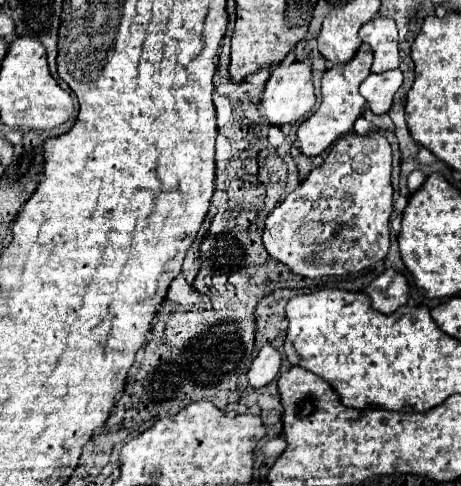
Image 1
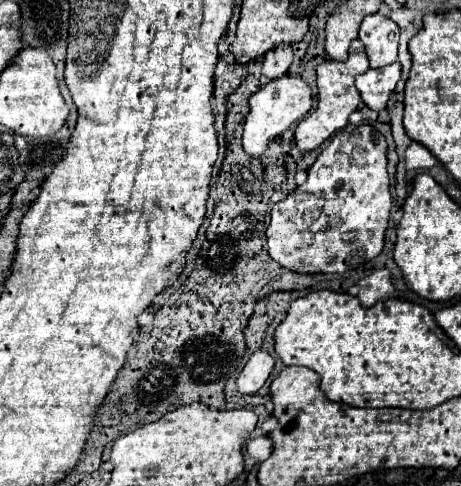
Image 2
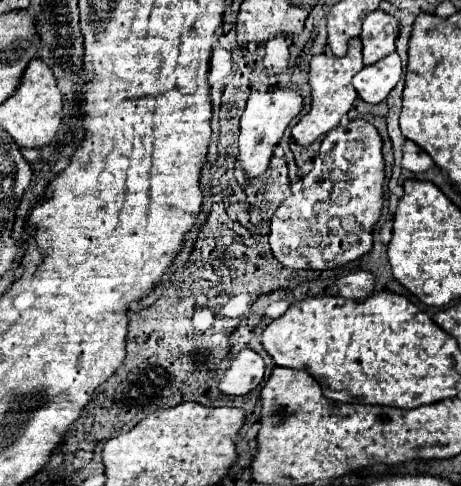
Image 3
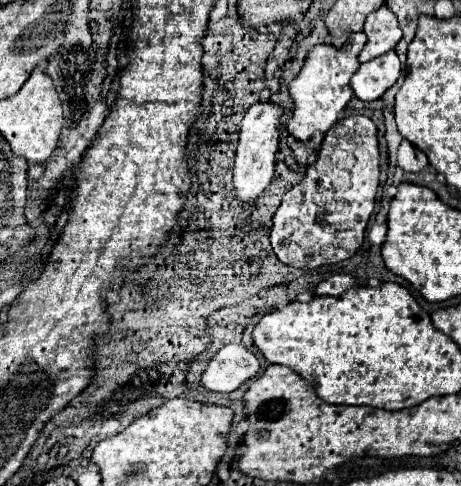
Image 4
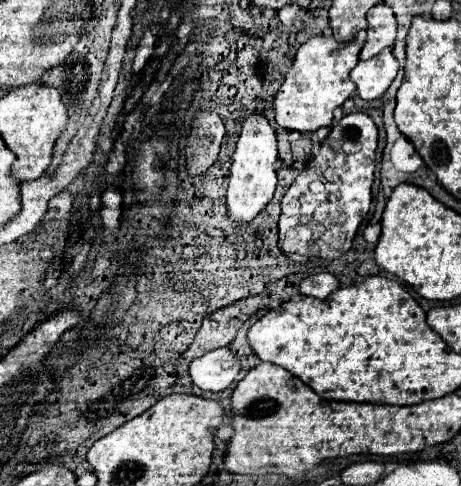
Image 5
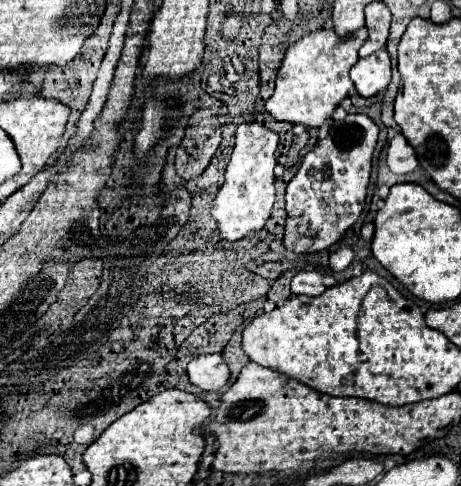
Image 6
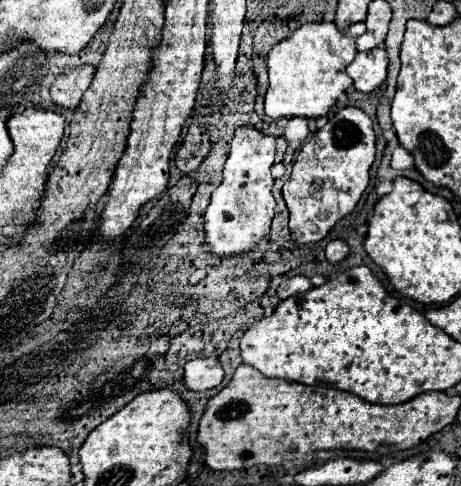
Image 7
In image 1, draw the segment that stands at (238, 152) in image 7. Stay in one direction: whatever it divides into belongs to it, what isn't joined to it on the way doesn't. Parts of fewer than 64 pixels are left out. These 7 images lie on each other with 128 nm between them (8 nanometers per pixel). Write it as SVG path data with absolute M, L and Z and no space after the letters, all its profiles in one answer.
M294 62L290 66L278 64L272 70L270 80L266 82L262 100L258 104L258 114L270 126L284 126L290 122L294 124L314 108L314 102L316 102L316 96L314 96L314 86L312 86L312 78L310 78L310 68L306 64L300 64L300 62Z

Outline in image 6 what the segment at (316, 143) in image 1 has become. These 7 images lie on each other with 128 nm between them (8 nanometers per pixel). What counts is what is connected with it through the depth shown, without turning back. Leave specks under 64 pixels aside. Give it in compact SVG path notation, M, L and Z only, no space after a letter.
M320 28L316 32L308 32L298 42L294 42L282 58L282 66L276 76L276 88L274 94L266 100L266 112L270 112L272 118L290 122L290 124L302 124L310 128L322 126L336 106L346 98L354 94L354 84L348 76L348 70L358 62L358 50L366 42L368 30L360 28L358 32L340 38L334 30Z

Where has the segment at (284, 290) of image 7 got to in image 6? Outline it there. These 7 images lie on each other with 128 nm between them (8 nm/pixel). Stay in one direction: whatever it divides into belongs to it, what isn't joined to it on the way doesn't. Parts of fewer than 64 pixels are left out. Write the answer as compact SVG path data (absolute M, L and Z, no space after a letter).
M298 272L292 278L290 290L292 294L306 294L306 296L318 296L326 290L326 286L322 284L322 274L320 272Z

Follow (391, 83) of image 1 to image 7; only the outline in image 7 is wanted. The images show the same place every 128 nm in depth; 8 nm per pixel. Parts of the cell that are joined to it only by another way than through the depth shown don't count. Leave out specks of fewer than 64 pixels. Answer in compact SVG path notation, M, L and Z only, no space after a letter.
M384 48L358 52L356 58L348 64L346 72L354 80L354 88L356 90L372 92L386 80L388 54L386 54Z

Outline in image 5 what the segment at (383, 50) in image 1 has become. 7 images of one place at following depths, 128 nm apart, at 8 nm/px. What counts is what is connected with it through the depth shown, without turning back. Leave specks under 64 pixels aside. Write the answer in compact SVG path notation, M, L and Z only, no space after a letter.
M384 2L376 4L368 12L368 40L360 52L360 60L368 60L390 48L396 38L396 18L390 6Z

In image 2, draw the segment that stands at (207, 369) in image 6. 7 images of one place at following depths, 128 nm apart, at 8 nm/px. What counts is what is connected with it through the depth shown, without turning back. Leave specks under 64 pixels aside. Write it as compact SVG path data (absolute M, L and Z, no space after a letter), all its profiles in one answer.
M256 350L250 356L250 360L246 362L246 366L242 368L242 372L236 380L236 390L240 394L258 392L264 386L264 382L268 380L272 368L274 368L274 358L264 350Z

